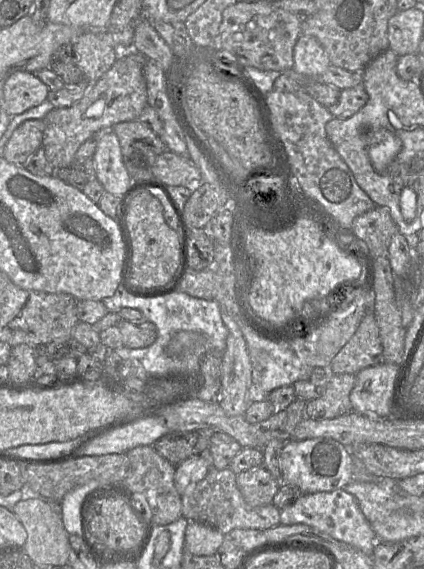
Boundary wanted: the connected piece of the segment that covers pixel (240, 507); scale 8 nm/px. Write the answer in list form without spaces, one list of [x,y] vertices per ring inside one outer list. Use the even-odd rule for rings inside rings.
[[[210,467],[206,476],[191,484],[181,495],[182,516],[211,526],[223,534],[234,529],[266,530],[280,524],[280,510],[274,504],[252,507],[248,505],[236,485],[236,474],[228,467],[218,470]]]

